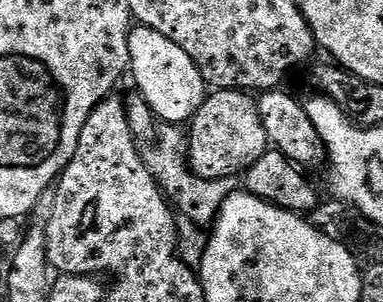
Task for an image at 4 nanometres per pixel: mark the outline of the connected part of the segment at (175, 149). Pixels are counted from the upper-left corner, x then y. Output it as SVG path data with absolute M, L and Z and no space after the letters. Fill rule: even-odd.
M163 125L157 136L157 148L148 150L146 148L143 151L144 163L152 170L152 176L169 205L182 218L184 216L198 226L209 227L215 221L222 202L232 191L235 191L235 181L230 178L227 180L206 180L193 174L187 165L187 135L179 125Z

